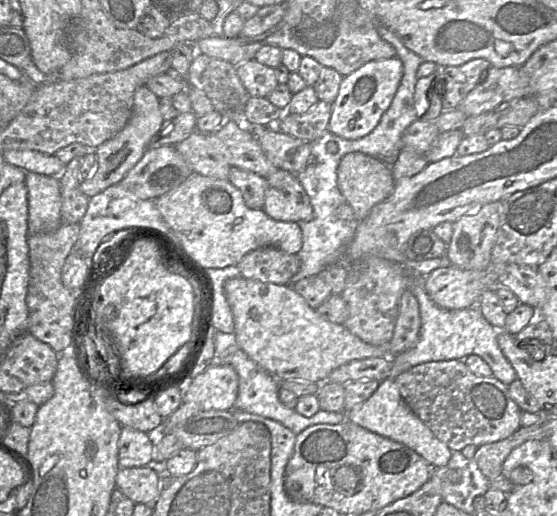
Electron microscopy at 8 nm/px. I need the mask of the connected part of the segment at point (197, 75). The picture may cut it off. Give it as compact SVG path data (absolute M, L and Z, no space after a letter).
M197 53L189 67L187 79L190 86L202 91L210 100L214 111L244 111L249 93L237 76L232 64Z

